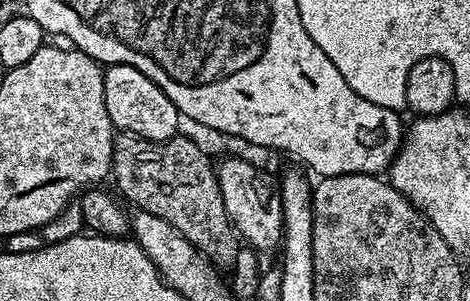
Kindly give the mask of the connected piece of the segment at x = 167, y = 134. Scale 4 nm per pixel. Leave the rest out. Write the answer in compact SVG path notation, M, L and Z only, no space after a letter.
M129 64L107 65L104 68L104 93L106 114L110 114L113 129L131 132L143 140L171 140L177 135L182 124L179 110L154 81L142 74L142 70L134 70Z

